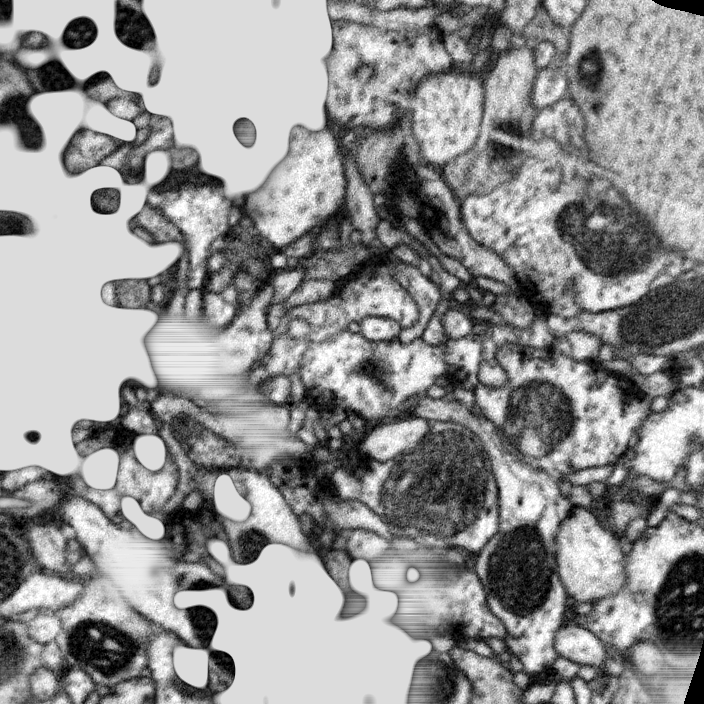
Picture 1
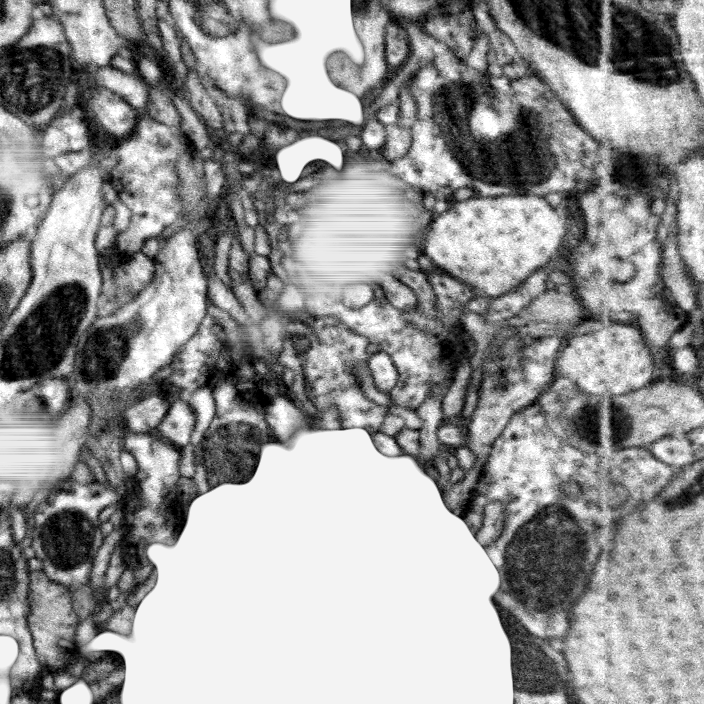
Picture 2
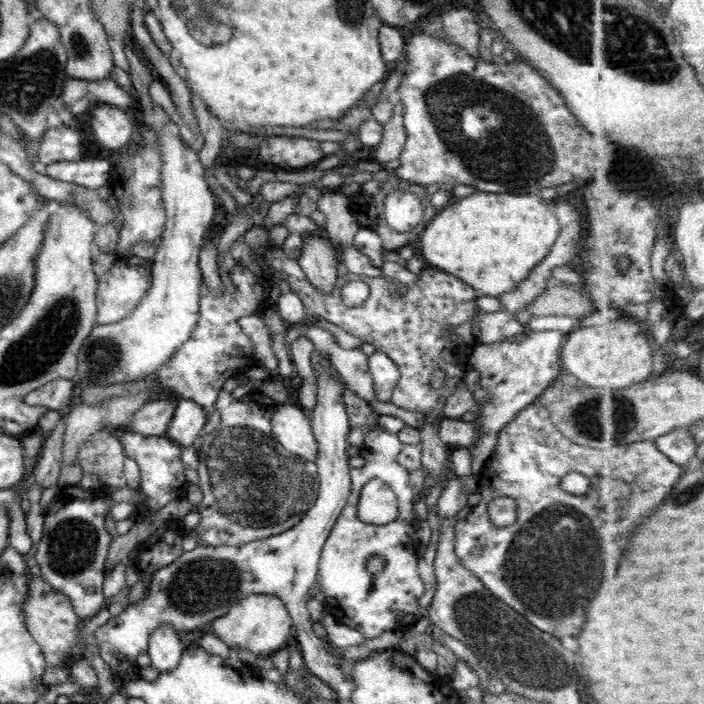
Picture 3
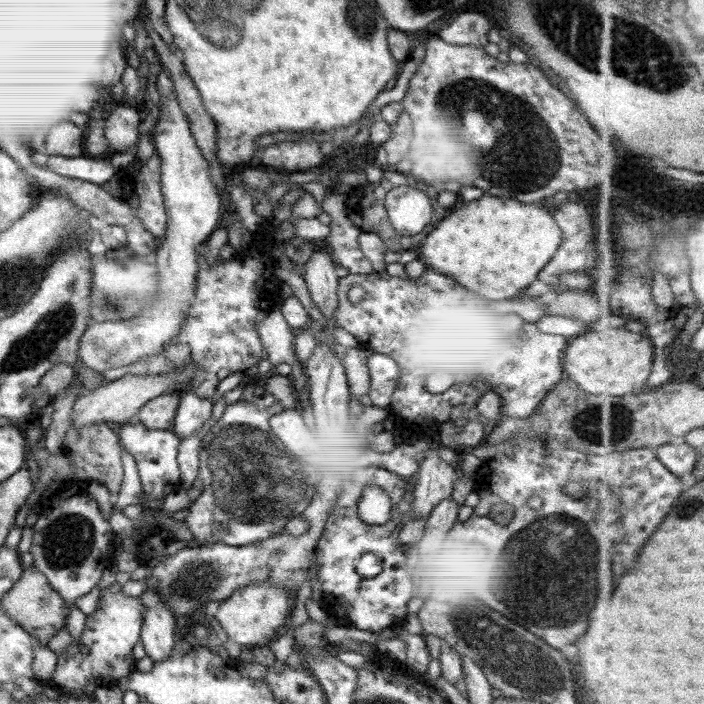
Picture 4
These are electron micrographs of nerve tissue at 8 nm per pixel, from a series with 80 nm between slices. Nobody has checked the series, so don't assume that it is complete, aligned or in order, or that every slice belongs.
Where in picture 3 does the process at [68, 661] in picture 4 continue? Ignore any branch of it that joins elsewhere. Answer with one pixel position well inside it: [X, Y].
[206, 584]

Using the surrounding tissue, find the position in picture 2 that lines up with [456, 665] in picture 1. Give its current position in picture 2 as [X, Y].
[93, 556]

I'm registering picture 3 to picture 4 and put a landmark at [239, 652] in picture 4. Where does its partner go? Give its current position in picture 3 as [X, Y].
[246, 655]

